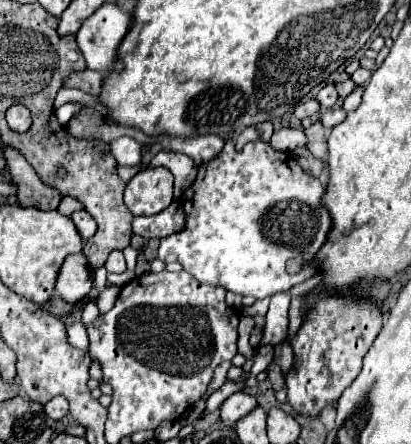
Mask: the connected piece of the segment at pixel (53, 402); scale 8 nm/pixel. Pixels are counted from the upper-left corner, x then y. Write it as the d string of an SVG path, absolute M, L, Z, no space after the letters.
M57 395L57 397L49 399L49 401L43 405L43 409L45 409L45 413L47 413L51 419L59 421L59 419L63 419L63 417L67 415L69 405L67 405L67 399L65 399L63 395Z

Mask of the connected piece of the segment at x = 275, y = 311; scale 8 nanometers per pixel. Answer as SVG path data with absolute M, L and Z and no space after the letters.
M277 293L275 297L271 297L271 305L269 305L269 311L267 311L267 323L265 323L265 329L263 329L263 339L258 347L254 349L254 357L256 356L258 349L271 343L271 345L277 345L285 339L287 335L287 325L289 325L289 319L287 319L287 311L289 311L289 293Z

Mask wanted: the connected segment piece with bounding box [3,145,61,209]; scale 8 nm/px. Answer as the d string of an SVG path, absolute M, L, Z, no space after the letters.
M3 147L3 157L7 161L7 169L11 179L17 183L17 201L21 207L37 207L37 209L57 209L61 193L53 187L41 183L35 175L33 167L27 159L13 147Z

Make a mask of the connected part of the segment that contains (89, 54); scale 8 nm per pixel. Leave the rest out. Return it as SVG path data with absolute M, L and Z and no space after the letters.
M107 1L95 11L75 33L77 45L85 55L87 67L99 73L119 69L115 59L115 47L127 33L131 15L121 11L115 1Z

